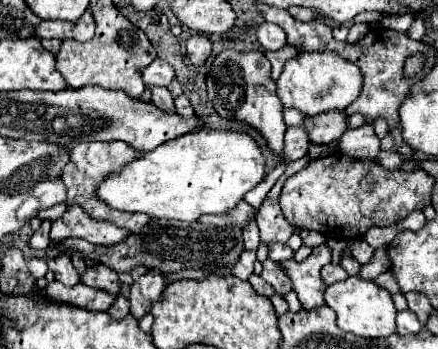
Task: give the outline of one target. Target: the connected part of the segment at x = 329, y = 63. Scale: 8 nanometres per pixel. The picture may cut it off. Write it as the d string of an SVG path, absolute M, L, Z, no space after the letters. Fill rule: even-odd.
M298 53L284 65L282 75L276 81L278 97L284 107L294 107L304 115L318 115L326 111L346 109L362 91L362 73L360 69L342 59L336 53Z

